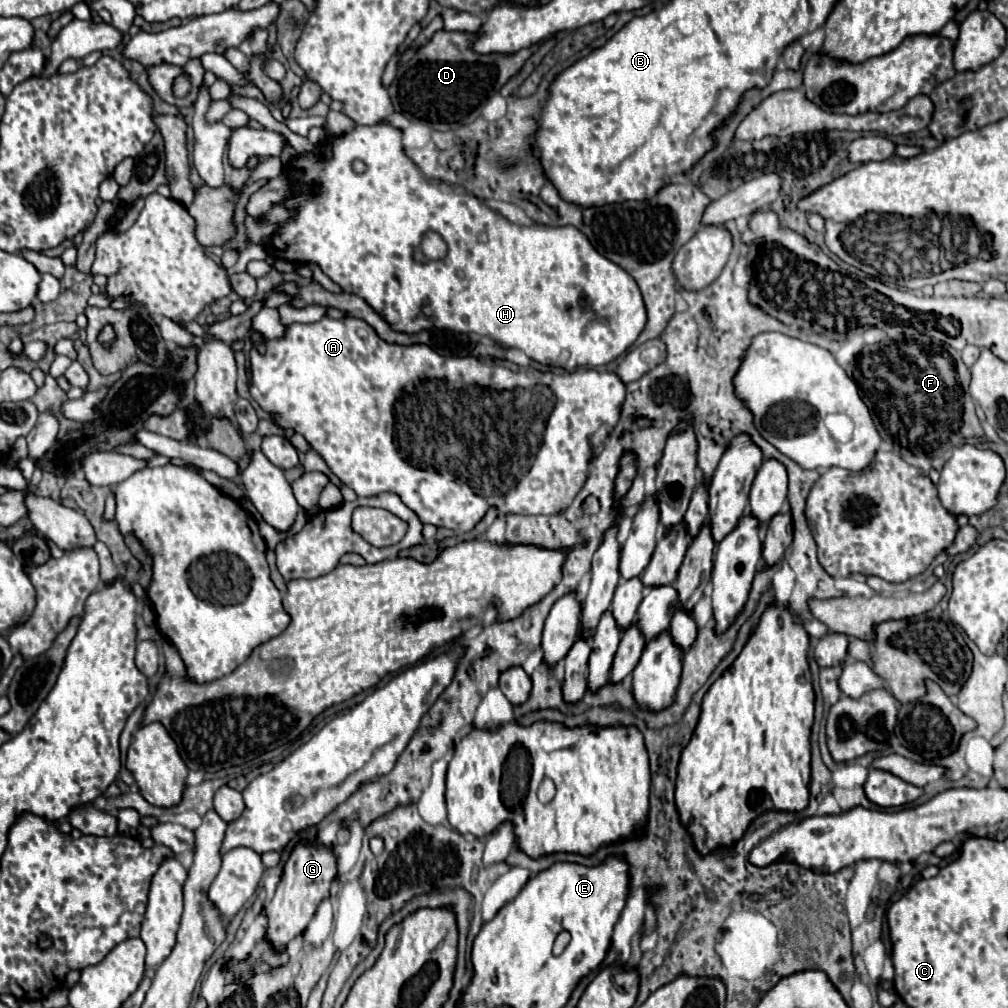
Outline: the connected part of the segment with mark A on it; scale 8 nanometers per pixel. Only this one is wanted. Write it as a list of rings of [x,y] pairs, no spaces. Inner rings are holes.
[[[322,317],[322,319],[316,321],[316,323],[292,323],[292,325],[288,325],[284,337],[278,337],[278,339],[272,339],[272,341],[266,343],[266,353],[258,353],[258,351],[254,351],[254,349],[250,351],[250,369],[252,369],[252,387],[250,387],[250,393],[252,393],[252,397],[260,403],[260,407],[262,407],[264,411],[276,413],[274,421],[276,421],[280,427],[292,427],[294,431],[302,433],[304,439],[310,443],[310,447],[328,463],[328,467],[332,469],[332,473],[334,473],[344,485],[348,485],[350,489],[354,489],[358,497],[370,497],[370,495],[376,497],[376,495],[380,495],[380,493],[396,493],[396,495],[402,499],[402,503],[404,503],[406,507],[410,507],[424,525],[426,525],[426,523],[432,523],[432,525],[436,525],[436,527],[452,529],[454,533],[466,533],[466,531],[472,531],[472,529],[474,529],[474,525],[486,515],[486,511],[488,511],[494,503],[496,503],[498,511],[502,511],[502,513],[524,513],[524,515],[558,515],[558,513],[564,513],[564,511],[570,507],[570,503],[574,501],[574,497],[578,495],[578,491],[582,489],[582,485],[586,483],[590,463],[602,453],[606,437],[614,431],[614,425],[616,425],[618,419],[620,419],[620,409],[622,409],[622,403],[624,403],[624,397],[626,397],[626,385],[622,383],[622,379],[620,379],[616,373],[598,373],[598,371],[594,371],[594,369],[576,369],[576,371],[572,371],[572,373],[556,375],[556,373],[550,373],[550,371],[542,373],[542,371],[536,371],[536,369],[532,369],[532,367],[522,367],[522,369],[518,369],[518,371],[512,373],[510,369],[500,367],[500,365],[490,365],[490,363],[482,363],[482,361],[464,361],[464,359],[474,359],[474,357],[442,357],[442,355],[438,355],[436,351],[432,351],[432,349],[430,349],[428,345],[424,345],[424,343],[414,343],[414,345],[386,343],[384,339],[378,337],[378,333],[376,333],[368,323],[364,323],[364,321],[356,319],[356,317],[346,317],[346,319]],[[396,401],[398,401],[398,405],[396,405],[396,445],[400,447],[400,451],[398,451],[398,447],[394,445],[394,413],[392,413],[392,407],[394,407]]]

